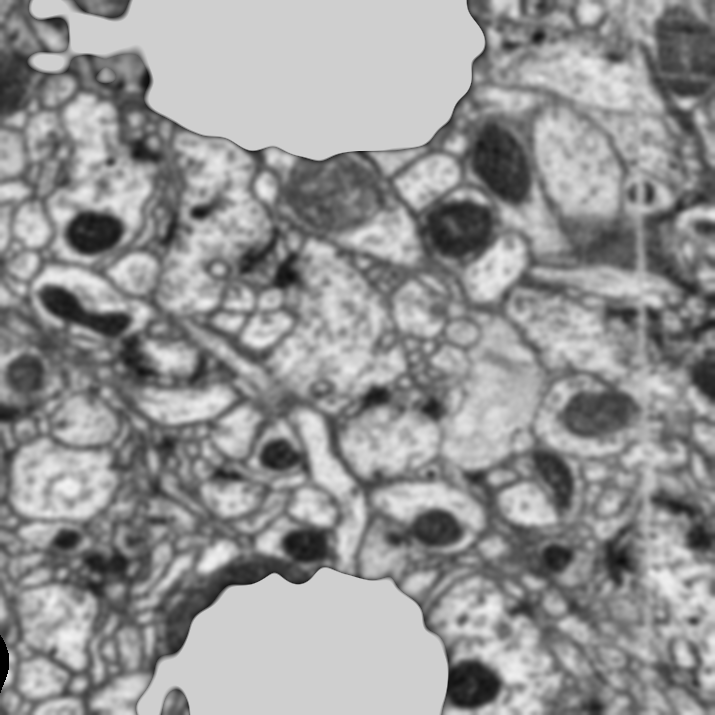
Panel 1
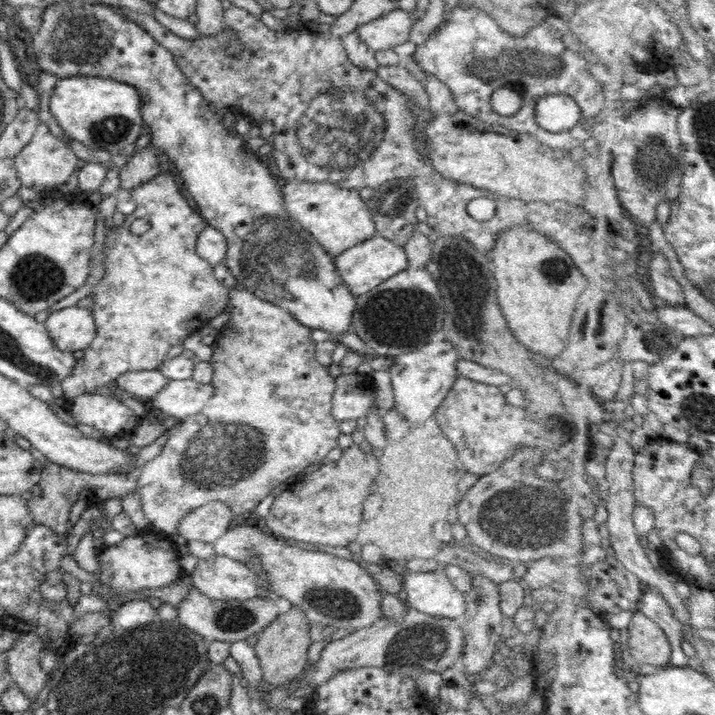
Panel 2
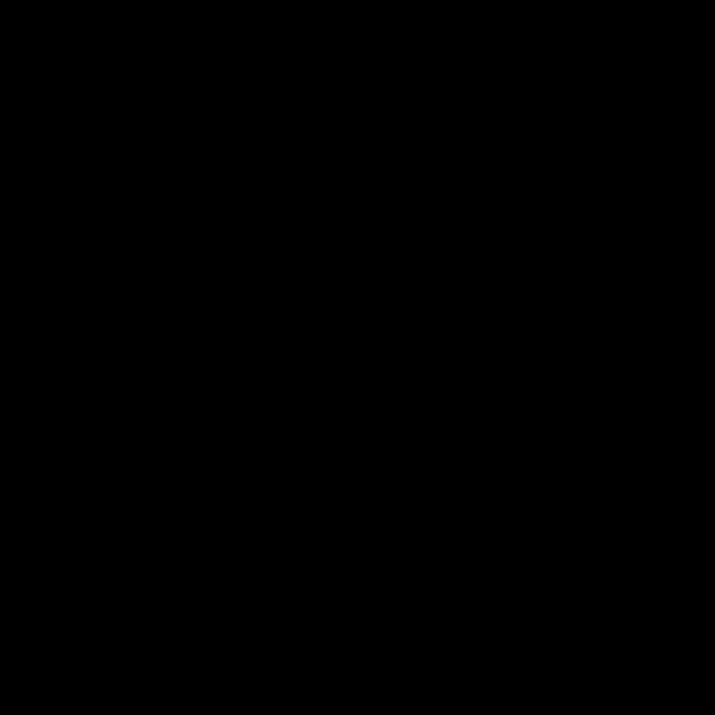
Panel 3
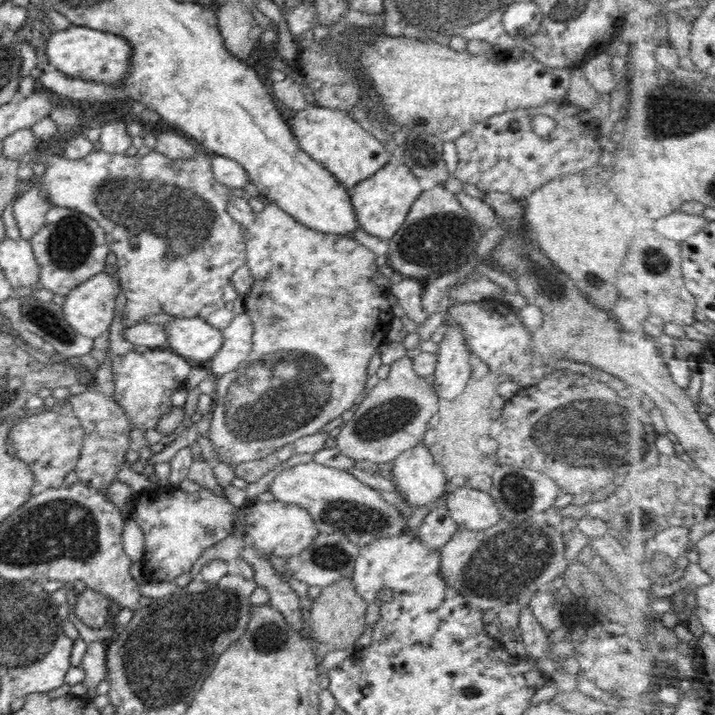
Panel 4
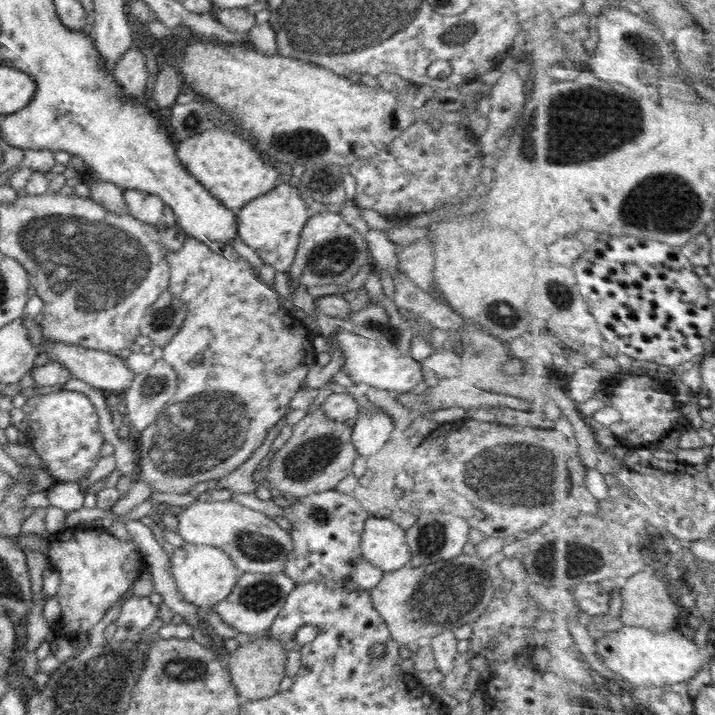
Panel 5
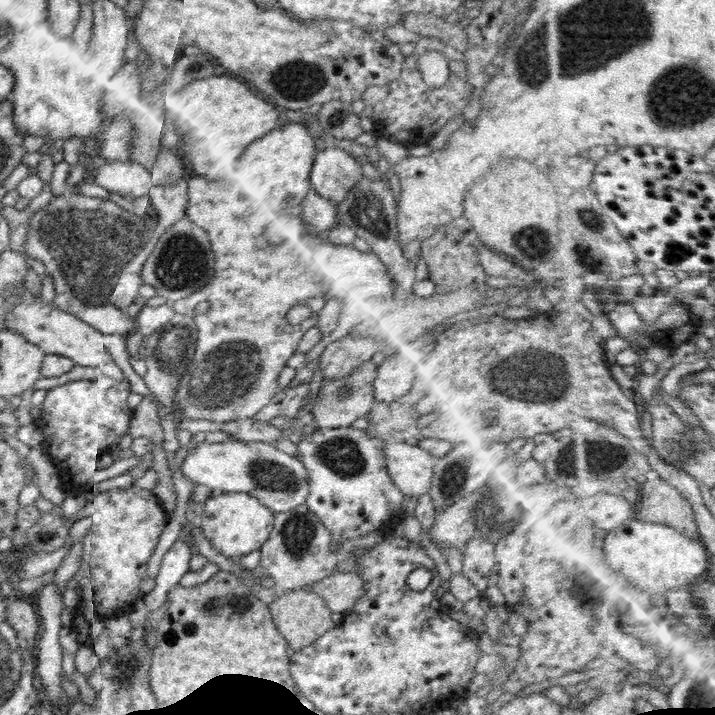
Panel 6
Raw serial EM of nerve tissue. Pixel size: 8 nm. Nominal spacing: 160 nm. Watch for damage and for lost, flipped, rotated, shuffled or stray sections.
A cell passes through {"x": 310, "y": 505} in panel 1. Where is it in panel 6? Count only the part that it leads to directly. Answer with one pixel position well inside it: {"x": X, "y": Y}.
{"x": 237, "y": 523}

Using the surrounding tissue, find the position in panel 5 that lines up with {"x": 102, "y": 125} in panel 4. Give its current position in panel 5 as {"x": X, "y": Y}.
{"x": 29, "y": 163}

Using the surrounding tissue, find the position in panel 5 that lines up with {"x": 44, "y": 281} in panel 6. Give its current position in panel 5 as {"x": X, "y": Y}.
{"x": 31, "y": 291}

